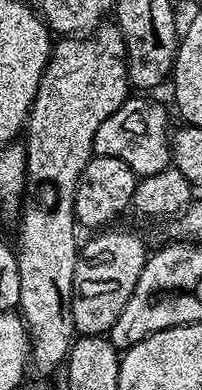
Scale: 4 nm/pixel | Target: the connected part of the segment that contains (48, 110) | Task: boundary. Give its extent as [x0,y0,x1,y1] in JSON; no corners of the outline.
[16,24,131,374]

